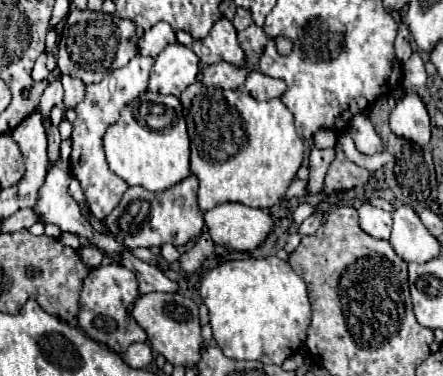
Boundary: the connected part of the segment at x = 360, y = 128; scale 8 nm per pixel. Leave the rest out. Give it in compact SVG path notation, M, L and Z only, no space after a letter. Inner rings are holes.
M364 114L354 116L354 120L352 120L350 128L348 128L348 134L354 138L356 148L358 148L362 154L372 156L372 154L378 154L378 152L384 150L384 148L382 148L382 140L378 138L378 134L376 134L374 128L372 128L372 122L370 122Z

